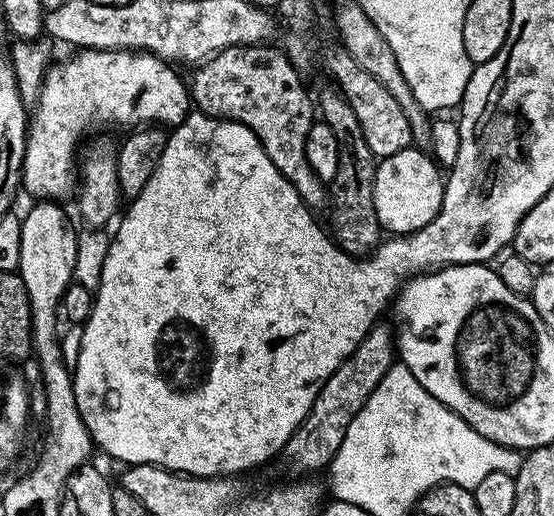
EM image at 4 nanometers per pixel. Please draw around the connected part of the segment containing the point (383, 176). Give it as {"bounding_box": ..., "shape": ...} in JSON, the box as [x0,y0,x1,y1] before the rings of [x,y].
{"bounding_box":[373,146,445,236],"shape":[[[409,146],[378,162],[376,180],[373,184],[373,204],[376,207],[377,219],[380,220],[383,231],[394,236],[410,234],[426,227],[439,214],[443,204],[445,179],[438,172],[438,170],[440,171],[439,165],[429,153],[427,154],[423,149]]]}

